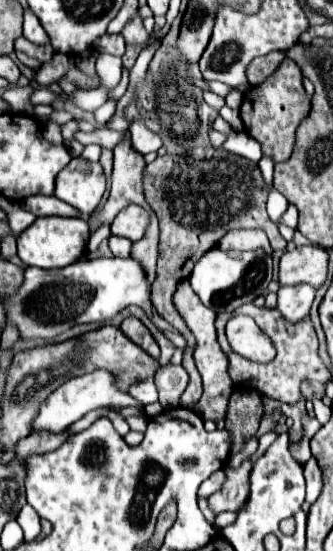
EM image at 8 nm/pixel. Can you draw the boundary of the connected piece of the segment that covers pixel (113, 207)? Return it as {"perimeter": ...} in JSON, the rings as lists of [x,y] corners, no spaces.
{"perimeter":[[[130,134],[114,148],[113,157],[110,195],[96,220],[90,222],[90,232],[94,232],[98,226],[111,225],[118,212],[128,204],[140,204],[148,208],[142,194],[142,172],[146,164],[144,156],[134,152]]]}

